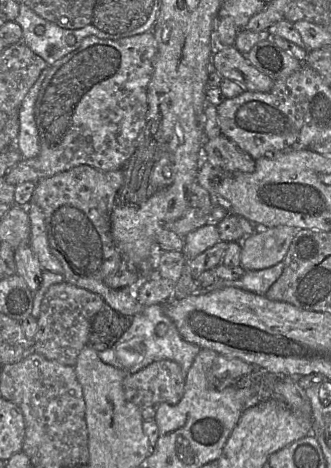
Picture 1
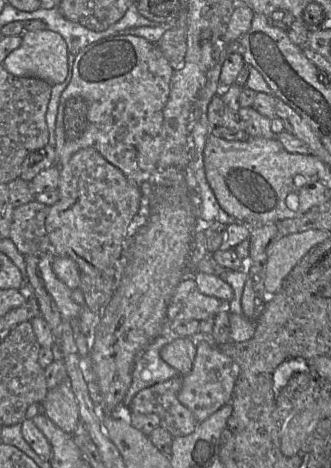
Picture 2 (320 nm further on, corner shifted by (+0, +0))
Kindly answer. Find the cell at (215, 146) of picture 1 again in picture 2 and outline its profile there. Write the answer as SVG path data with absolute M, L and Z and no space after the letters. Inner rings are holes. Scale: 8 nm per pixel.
M216 95L208 108L208 118L211 133L232 141L246 141L251 136L239 116L223 100L221 95Z

